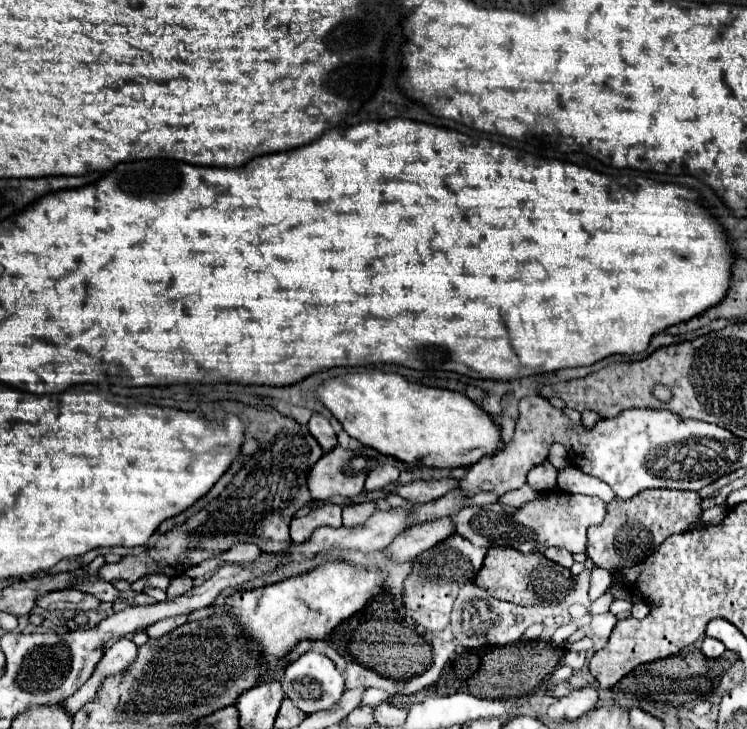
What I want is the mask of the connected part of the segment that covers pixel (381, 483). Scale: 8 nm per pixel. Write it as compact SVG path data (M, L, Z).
M380 464L376 466L368 478L366 478L366 490L376 490L376 488L388 488L398 480L398 468L390 464Z

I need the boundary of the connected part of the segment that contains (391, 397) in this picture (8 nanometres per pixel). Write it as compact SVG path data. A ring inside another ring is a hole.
M368 370L338 376L318 388L318 398L352 438L412 466L470 468L504 444L498 422L464 394L412 384L398 374Z

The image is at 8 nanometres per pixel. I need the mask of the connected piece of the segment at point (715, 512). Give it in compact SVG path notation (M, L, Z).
M714 506L714 508L704 510L702 522L716 526L716 524L722 524L722 520L726 518L726 514L728 514L728 508L726 508L726 506Z

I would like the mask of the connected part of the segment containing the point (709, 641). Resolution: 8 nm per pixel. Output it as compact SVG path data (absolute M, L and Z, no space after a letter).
M704 638L700 650L702 650L702 654L704 654L706 658L718 658L718 656L722 656L722 652L726 650L726 646L724 646L722 642L718 642L716 638Z

